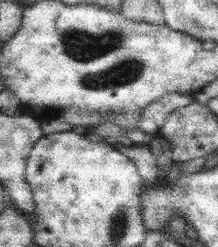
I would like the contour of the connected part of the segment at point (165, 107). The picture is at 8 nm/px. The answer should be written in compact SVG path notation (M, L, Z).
M167 93L143 109L143 114L137 121L137 129L157 135L171 111L186 107L194 101L196 99L193 93Z

